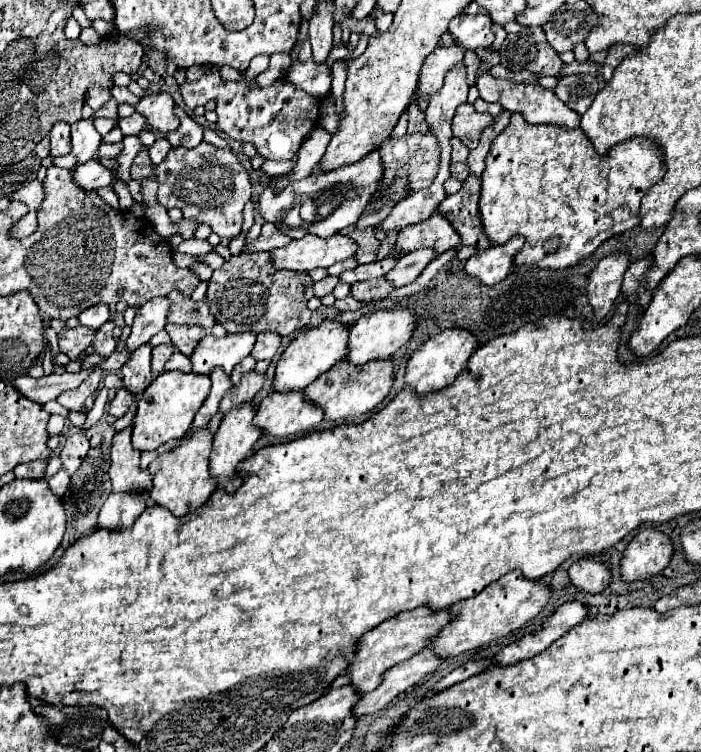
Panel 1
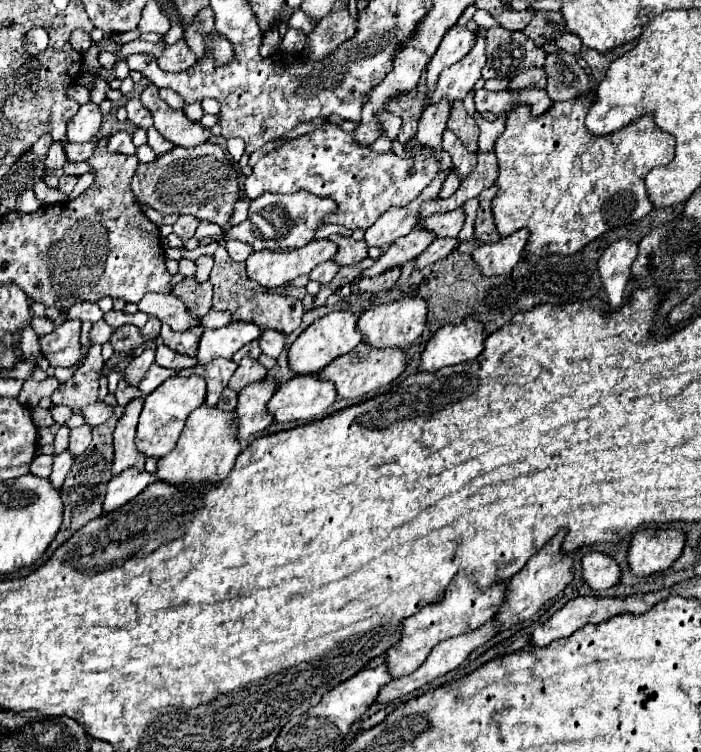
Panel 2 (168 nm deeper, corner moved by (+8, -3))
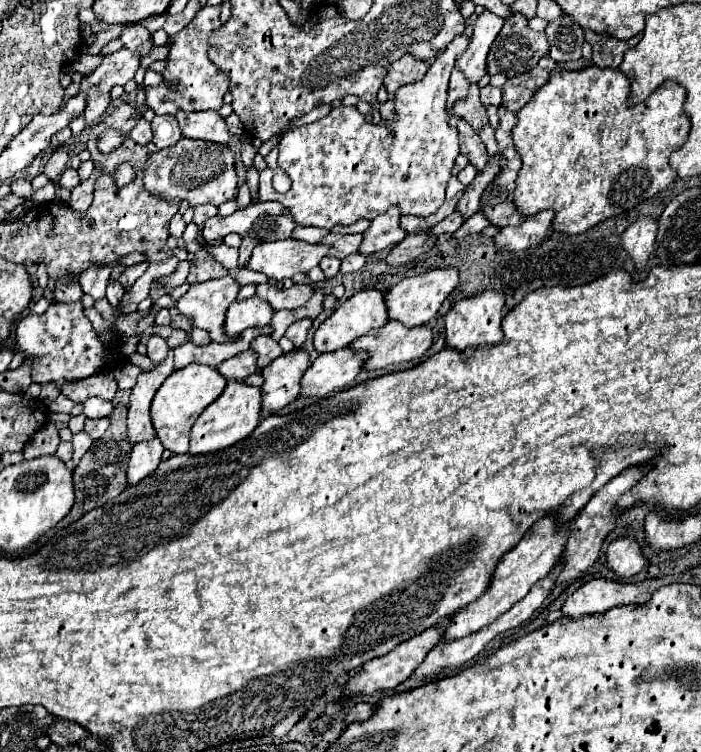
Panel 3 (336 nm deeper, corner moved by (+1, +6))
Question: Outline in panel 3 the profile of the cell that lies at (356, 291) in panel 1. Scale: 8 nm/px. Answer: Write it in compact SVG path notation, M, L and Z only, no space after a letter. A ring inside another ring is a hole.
M415 233L415 235L407 235L399 245L395 245L391 249L391 253L387 255L387 263L391 267L397 267L397 265L405 265L409 261L413 261L415 257L419 257L421 253L429 251L433 245L435 245L437 237L435 235L429 235L429 233Z

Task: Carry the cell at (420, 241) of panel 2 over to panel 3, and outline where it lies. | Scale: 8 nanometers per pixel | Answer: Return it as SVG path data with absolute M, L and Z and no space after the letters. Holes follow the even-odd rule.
M453 211L447 219L443 219L441 223L437 223L437 225L431 229L431 233L433 233L433 235L441 235L441 233L455 233L463 223L465 223L465 217L463 217L459 211Z

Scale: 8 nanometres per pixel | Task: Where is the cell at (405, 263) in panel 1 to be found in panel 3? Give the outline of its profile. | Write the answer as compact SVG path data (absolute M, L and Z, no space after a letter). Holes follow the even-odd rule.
M477 211L475 215L471 215L471 217L463 223L463 227L461 227L453 237L465 237L465 235L469 235L469 233L481 233L487 225L491 225L491 221L489 221L481 211Z

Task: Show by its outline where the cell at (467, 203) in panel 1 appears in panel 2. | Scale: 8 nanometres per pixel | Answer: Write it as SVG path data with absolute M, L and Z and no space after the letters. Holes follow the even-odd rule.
M496 186L482 190L478 196L480 204L478 204L478 214L476 214L476 222L474 222L474 238L480 244L492 244L492 242L500 240L500 236L492 224L492 210L490 210L492 194L496 194Z

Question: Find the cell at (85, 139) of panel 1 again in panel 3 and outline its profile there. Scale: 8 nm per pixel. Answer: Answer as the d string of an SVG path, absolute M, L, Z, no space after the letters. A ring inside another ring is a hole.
M95 85L87 89L87 107L85 107L85 119L89 125L95 125L105 115L107 107L111 103L109 93L101 93Z

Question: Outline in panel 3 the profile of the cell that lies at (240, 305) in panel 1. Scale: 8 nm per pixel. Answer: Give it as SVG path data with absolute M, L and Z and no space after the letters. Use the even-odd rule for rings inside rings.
M303 281L293 283L289 289L277 289L271 283L257 285L257 297L269 301L269 305L275 311L299 309L299 307L303 307L311 299L311 295L313 295L313 289L307 283L303 283Z

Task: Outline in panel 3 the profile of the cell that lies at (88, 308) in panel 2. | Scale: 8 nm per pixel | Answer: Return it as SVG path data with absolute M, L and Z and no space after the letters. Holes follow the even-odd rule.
M93 265L87 271L83 271L79 275L79 283L83 287L83 293L91 295L93 299L105 297L105 287L109 283L111 269L113 267L109 267L109 265Z

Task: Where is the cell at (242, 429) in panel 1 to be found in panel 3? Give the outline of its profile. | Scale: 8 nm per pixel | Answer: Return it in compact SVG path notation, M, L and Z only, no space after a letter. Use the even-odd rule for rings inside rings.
M293 349L283 353L263 369L263 411L277 413L299 397L299 379L311 367L307 351Z

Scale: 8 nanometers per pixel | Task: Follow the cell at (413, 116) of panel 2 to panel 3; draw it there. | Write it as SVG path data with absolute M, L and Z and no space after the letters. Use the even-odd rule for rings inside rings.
M403 55L401 59L397 59L395 63L389 65L387 75L385 75L385 87L389 93L395 93L397 87L407 85L407 83L415 83L421 81L427 73L429 65L413 55Z

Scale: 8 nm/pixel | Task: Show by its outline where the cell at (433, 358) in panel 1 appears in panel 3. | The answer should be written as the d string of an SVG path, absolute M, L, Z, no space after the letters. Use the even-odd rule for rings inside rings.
M483 291L469 299L457 301L449 313L445 315L445 329L447 329L447 345L453 349L467 349L479 345L495 345L503 339L501 319L503 319L505 297L499 291Z

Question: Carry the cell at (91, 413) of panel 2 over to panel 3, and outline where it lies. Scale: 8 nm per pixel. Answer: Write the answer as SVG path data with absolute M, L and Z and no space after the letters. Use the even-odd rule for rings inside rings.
M91 397L87 401L83 401L83 415L89 419L97 419L97 417L109 417L113 411L113 405L105 399L99 397Z

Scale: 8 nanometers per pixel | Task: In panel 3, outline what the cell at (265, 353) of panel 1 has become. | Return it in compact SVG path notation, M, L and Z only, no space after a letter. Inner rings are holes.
M299 319L299 321L295 321L295 323L289 325L285 337L291 339L295 347L301 347L305 343L311 327L313 327L313 319Z

